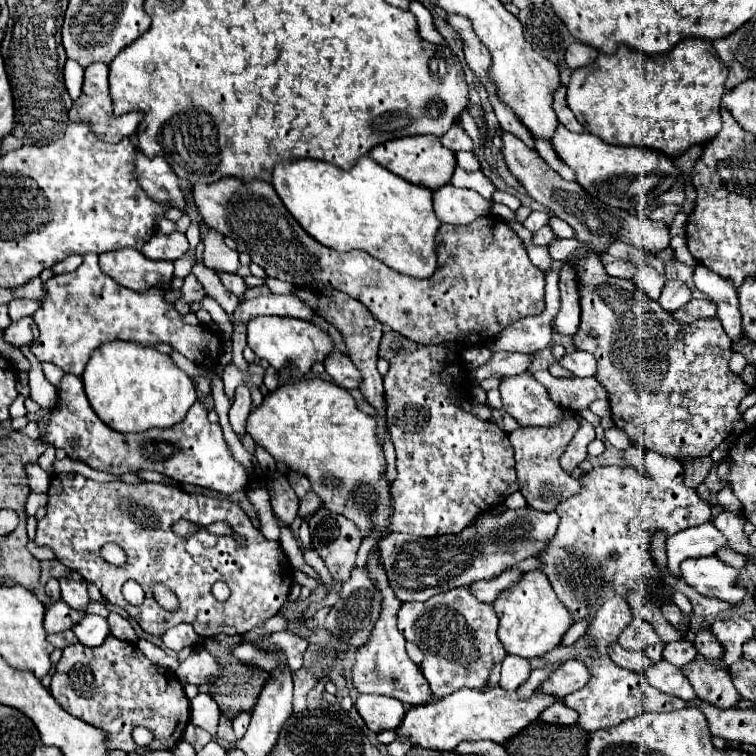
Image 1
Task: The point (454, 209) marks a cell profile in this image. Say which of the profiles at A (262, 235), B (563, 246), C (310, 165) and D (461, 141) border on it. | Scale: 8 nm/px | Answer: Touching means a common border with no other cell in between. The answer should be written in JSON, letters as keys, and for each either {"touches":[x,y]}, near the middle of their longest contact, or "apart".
{"A":{"touches":[467,223]},"B":"apart","C":{"touches":[434,210]},"D":"apart"}

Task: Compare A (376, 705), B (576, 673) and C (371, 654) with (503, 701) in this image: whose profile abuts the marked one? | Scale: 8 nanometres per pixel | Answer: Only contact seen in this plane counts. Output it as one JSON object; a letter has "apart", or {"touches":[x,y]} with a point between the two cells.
{"A":{"touches":[403,719]},"B":{"touches":[545,694]},"C":{"touches":[421,705]}}

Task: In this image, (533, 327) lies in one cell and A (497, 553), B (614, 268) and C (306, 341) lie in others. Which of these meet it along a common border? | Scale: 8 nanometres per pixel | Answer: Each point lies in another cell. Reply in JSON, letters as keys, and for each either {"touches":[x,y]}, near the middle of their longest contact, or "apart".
{"A":"apart","B":"apart","C":"apart"}

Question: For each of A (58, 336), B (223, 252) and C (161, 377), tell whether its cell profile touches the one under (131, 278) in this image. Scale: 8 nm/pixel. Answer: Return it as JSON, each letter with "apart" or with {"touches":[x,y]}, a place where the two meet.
{"A":{"touches":[121,284]},"B":"apart","C":"apart"}

